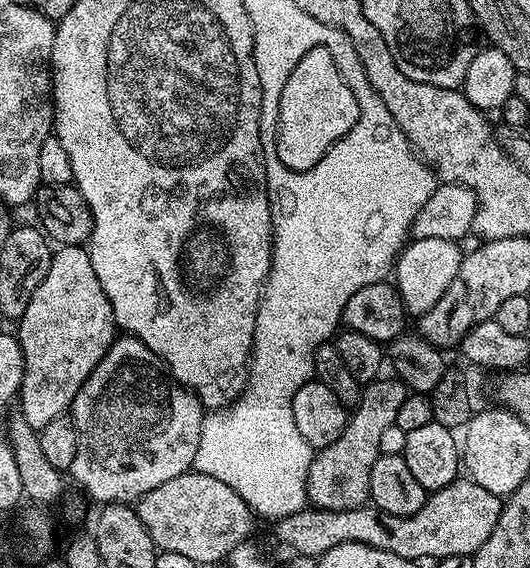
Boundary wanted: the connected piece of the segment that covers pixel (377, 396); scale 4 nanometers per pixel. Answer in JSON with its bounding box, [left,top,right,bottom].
[307,376,407,510]

